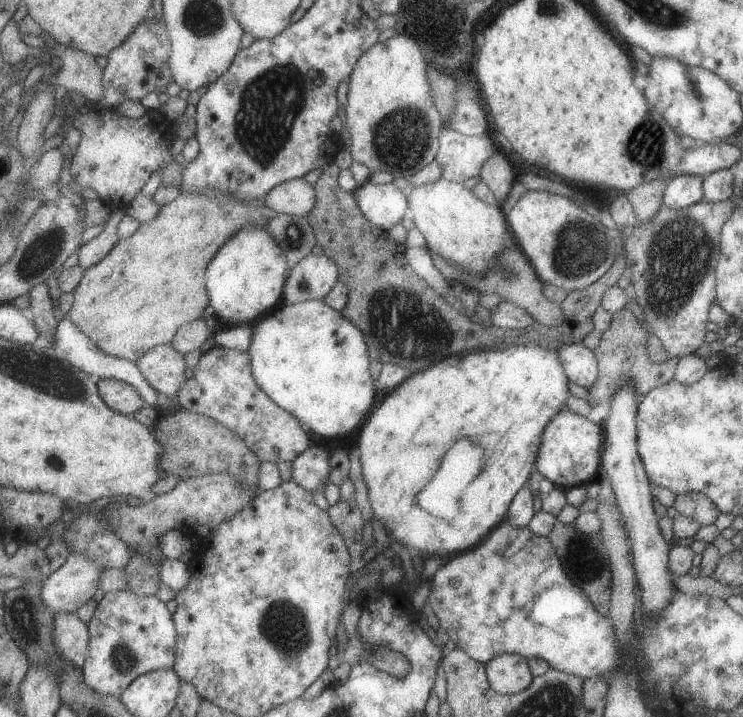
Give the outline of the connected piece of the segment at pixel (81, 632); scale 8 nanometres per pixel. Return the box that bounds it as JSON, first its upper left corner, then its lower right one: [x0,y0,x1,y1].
[54,612,91,669]

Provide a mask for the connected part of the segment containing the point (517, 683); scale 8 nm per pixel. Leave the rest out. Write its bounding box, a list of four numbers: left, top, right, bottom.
[486,653,533,695]

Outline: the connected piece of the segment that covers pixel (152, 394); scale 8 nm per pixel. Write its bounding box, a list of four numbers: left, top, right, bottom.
[56,316,159,411]

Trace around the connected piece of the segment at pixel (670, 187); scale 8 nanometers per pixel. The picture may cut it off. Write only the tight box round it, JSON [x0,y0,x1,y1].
[662,175,704,209]

